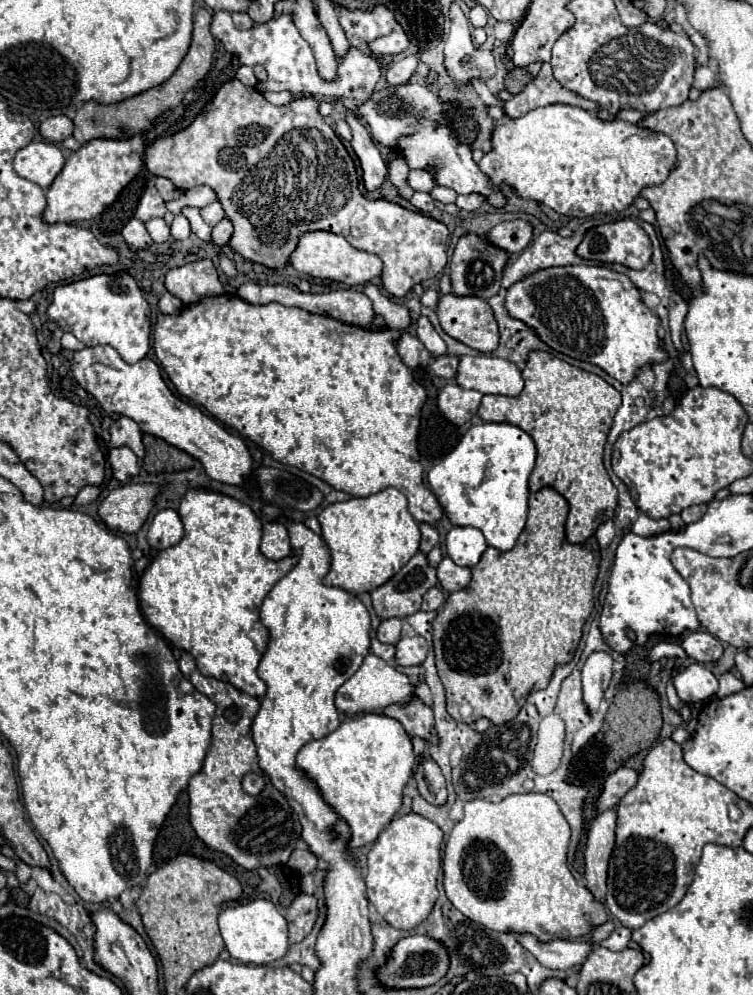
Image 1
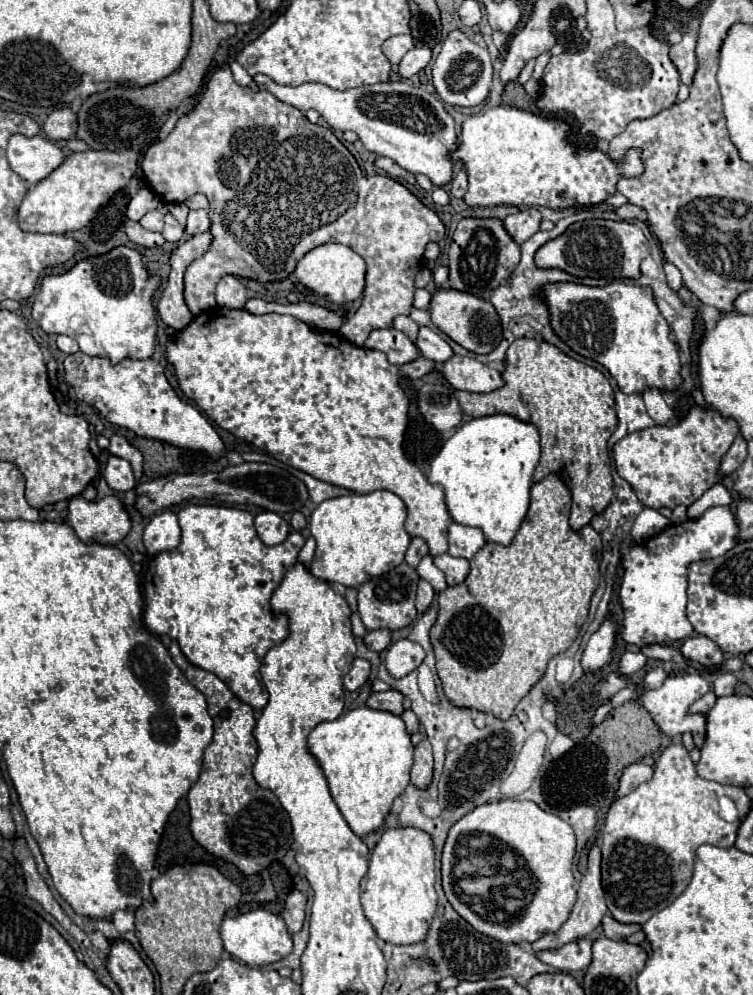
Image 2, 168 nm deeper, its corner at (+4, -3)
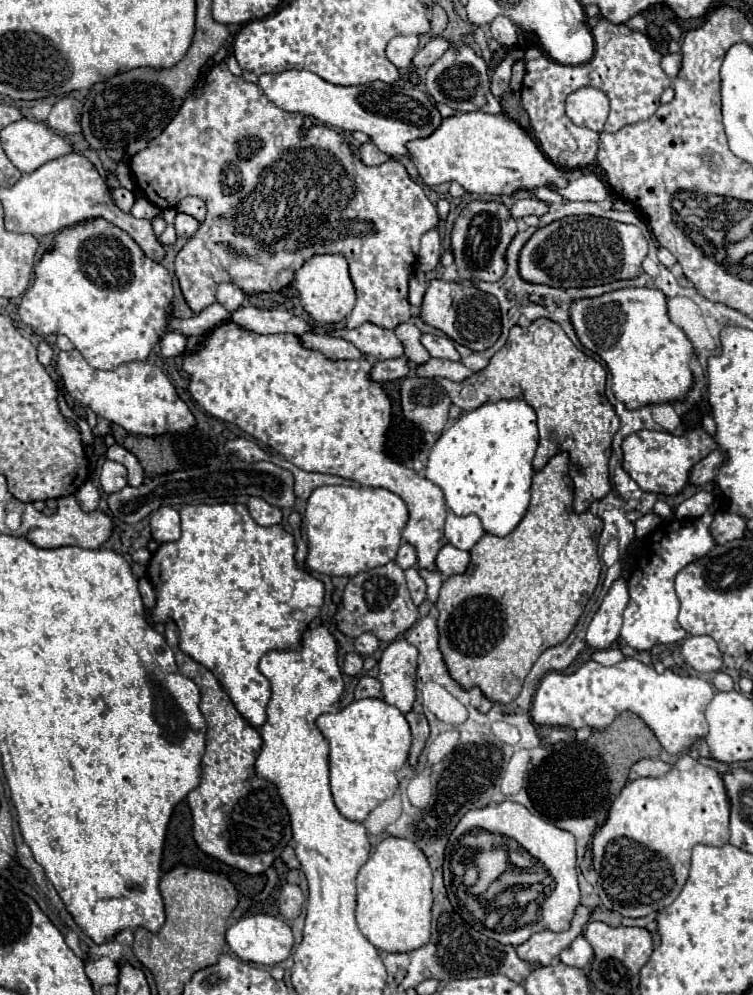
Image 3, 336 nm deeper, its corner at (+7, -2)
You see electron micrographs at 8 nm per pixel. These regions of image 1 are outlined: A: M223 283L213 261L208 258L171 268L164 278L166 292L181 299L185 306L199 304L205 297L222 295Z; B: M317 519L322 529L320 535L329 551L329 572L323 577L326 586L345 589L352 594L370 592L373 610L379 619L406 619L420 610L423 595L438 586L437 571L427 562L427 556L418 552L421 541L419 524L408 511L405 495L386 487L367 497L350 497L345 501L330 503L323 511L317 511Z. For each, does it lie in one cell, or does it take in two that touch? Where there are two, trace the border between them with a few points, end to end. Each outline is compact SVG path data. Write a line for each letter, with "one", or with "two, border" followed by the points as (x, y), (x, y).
A: one
B: two, border (417, 551), (385, 582), (379, 584), (370, 592)

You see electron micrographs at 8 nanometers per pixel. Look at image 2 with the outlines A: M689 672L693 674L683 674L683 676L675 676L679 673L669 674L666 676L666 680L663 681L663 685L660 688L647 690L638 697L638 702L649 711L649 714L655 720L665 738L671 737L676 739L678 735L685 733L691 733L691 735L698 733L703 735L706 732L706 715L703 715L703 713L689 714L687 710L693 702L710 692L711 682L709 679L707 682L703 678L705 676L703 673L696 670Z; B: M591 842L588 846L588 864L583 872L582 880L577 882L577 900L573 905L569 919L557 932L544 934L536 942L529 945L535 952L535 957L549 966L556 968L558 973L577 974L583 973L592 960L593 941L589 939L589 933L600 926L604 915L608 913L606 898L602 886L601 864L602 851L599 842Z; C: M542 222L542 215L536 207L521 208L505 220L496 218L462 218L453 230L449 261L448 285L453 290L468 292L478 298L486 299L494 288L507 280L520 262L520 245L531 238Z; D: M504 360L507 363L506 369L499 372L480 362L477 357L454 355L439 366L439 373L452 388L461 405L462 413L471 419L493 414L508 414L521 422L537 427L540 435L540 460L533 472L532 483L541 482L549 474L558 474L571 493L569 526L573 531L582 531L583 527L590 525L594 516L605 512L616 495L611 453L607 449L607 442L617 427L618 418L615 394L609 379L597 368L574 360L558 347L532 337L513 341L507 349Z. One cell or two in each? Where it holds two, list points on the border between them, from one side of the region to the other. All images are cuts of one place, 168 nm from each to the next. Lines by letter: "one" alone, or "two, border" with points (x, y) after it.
A: one
B: two, border (588, 936), (579, 937), (558, 947), (541, 949), (535, 953)
C: two, border (502, 221), (503, 229), (519, 245)
D: two, border (502, 372), (503, 385), (491, 391), (479, 393), (452, 389)

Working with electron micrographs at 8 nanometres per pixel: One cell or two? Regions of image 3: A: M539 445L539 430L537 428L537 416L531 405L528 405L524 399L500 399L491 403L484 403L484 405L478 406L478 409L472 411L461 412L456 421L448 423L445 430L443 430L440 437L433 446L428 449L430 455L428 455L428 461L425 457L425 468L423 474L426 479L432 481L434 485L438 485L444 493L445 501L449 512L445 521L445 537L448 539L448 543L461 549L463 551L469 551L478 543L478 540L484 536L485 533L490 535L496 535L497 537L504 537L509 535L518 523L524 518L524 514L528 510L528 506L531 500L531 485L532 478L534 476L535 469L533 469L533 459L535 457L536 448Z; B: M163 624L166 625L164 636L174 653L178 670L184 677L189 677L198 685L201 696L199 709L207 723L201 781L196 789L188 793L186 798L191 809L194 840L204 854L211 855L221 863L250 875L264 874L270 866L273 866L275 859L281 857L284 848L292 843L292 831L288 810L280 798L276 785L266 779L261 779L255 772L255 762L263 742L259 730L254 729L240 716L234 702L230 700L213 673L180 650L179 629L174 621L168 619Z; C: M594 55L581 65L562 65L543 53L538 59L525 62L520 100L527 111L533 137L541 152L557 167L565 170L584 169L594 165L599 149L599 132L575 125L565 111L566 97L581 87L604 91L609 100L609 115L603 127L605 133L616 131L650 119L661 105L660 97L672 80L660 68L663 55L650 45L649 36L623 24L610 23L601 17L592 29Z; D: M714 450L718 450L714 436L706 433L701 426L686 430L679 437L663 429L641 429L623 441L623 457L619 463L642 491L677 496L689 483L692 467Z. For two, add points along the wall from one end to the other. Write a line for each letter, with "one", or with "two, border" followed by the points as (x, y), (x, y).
A: two, border (449, 512), (452, 511), (461, 515), (475, 514), (486, 532)
B: one
C: one
D: one

